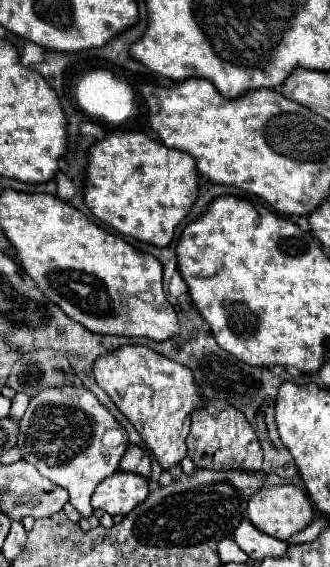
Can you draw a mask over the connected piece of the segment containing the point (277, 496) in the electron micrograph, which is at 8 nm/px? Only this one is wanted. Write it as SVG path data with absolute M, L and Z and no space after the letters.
M287 484L287 486L273 486L273 488L265 488L259 490L251 500L249 500L249 520L265 534L275 536L283 542L287 542L293 534L301 532L303 528L309 526L309 522L313 520L313 508L309 498L303 494L301 488Z

